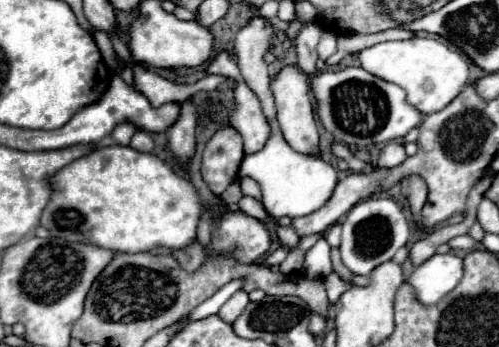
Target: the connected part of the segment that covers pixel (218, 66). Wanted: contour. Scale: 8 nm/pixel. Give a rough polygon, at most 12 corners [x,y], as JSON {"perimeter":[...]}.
{"perimeter":[[216,52],[206,75],[223,75],[241,79],[237,63],[229,53]]}

